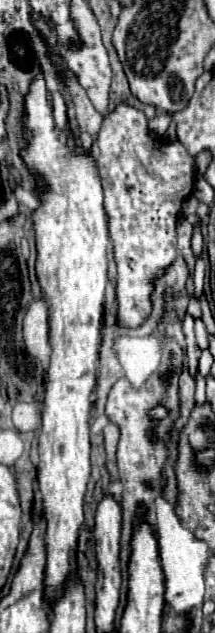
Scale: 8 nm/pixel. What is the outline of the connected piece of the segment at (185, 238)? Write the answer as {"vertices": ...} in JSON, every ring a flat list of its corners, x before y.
{"vertices":[[181,220,179,222,179,228,177,228,177,238,179,238,179,252,181,256,185,258,187,262,187,268,189,268,189,280,187,280,187,294,193,294,193,266,195,266,195,254,193,254,193,248,191,248,191,236,193,236,193,224,187,222,187,220]]}

